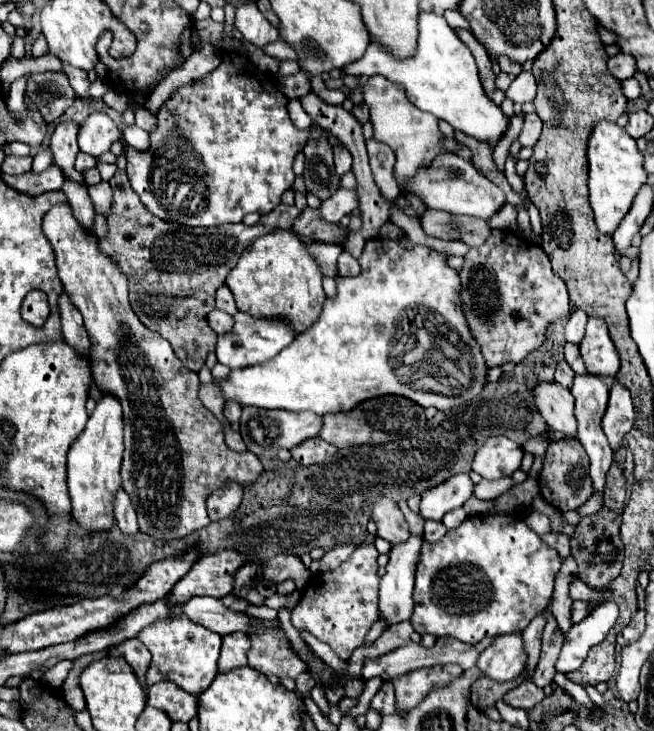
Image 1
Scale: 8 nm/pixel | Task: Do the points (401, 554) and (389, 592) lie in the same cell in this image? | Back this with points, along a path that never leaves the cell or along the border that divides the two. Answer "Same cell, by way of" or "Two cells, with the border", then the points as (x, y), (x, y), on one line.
Same cell, by way of (399, 566), (391, 582)

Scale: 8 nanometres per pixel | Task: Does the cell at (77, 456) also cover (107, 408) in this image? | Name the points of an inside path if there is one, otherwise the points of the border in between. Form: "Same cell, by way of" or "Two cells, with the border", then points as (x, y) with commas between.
Same cell, by way of (89, 433)

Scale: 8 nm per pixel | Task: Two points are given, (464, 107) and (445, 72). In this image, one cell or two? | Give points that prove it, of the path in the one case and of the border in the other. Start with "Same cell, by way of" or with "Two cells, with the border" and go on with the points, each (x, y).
Same cell, by way of (451, 90)

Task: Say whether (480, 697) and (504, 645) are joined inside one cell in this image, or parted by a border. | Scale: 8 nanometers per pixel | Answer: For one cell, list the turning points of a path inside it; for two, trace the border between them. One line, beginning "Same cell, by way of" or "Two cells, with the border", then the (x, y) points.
Two cells, with the border (482, 676), (503, 684), (505, 682), (513, 681), (522, 673), (522, 671), (525, 670)

